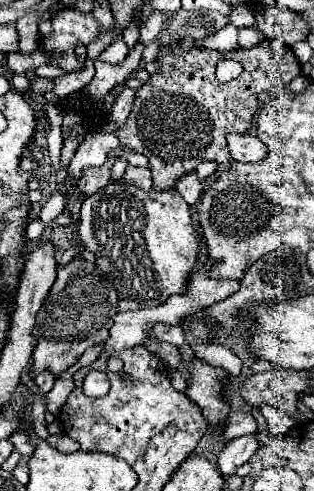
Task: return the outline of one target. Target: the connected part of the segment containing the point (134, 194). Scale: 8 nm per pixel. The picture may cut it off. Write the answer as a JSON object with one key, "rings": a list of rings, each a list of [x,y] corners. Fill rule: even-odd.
{"rings":[[[111,181],[107,183],[107,187],[103,187],[103,191],[87,195],[81,207],[79,237],[83,241],[83,247],[97,257],[95,265],[99,267],[99,271],[103,271],[111,279],[111,283],[115,283],[119,299],[137,301],[139,307],[145,309],[161,305],[169,295],[183,291],[197,257],[197,235],[191,225],[189,205],[175,189],[151,189],[149,193],[141,193],[143,191],[137,191],[135,185],[129,185],[125,181]]]}

